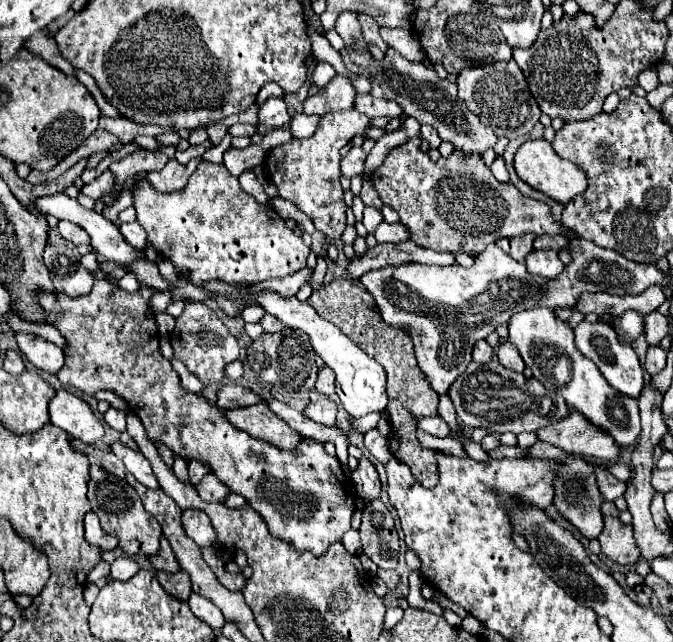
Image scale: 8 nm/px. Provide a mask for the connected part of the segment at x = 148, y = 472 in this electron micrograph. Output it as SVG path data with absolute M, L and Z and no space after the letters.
M114 442L114 444L110 444L110 452L116 454L122 460L122 464L126 466L126 470L140 484L144 484L150 490L158 490L160 488L160 484L158 484L158 480L156 480L156 476L152 472L152 466L148 462L148 458L140 450L132 450L132 448L124 446L122 442Z

